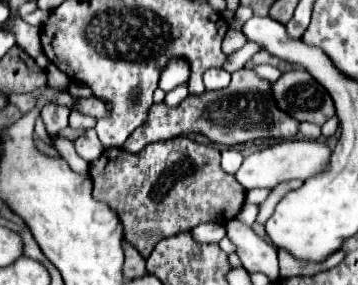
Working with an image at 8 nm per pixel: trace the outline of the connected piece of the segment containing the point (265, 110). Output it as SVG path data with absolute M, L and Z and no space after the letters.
M241 68L231 74L231 84L221 90L205 92L205 94L189 94L179 106L167 106L165 102L153 104L149 110L149 120L145 126L137 128L123 148L127 152L141 152L143 146L157 142L157 140L169 140L183 134L199 134L209 138L215 144L223 146L235 146L239 142L249 142L255 138L293 138L297 134L299 122L291 118L289 114L283 114L283 110L277 108L273 102L271 82L265 78L259 78L253 70Z

